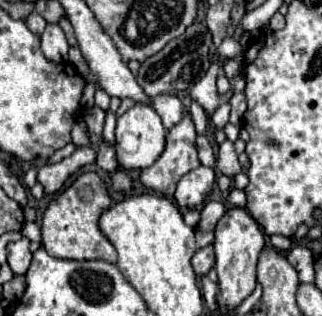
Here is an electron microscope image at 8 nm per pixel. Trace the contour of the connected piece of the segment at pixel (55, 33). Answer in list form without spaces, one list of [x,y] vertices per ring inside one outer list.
[[[48,24],[40,40],[42,40],[42,52],[48,60],[68,62],[68,42],[58,24]]]

